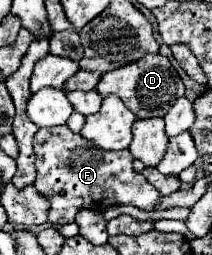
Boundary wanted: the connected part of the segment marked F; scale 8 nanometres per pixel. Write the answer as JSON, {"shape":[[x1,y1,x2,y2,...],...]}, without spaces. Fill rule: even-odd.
{"shape":[[68,126,56,128,40,128,34,136,34,154,36,154,36,180,34,188,38,194,48,198,48,222,54,226,62,226,74,222,78,210,88,208,96,212,104,212,116,204,132,204,140,210,152,212,160,202,160,194,150,186,142,174,134,172,130,150,108,152,80,134,74,134]]}

